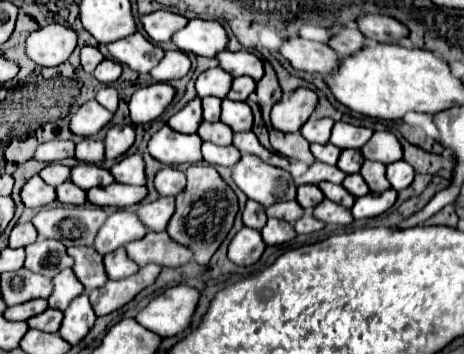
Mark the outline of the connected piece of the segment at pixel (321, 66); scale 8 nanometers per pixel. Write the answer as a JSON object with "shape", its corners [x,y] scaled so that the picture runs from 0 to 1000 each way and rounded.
{"shape":[[[651,105],[621,110],[608,127],[603,150],[629,178],[634,195],[690,212],[711,212],[733,172],[733,161],[720,150],[720,138],[711,138],[711,127],[659,116]]]}

